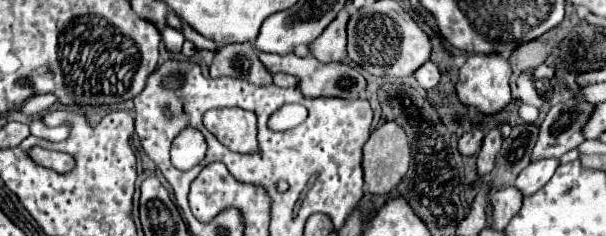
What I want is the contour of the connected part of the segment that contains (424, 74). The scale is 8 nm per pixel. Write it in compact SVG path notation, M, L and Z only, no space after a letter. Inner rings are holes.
M426 61L420 69L414 71L414 77L424 89L432 89L440 81L440 71L438 71L438 67L432 61Z

